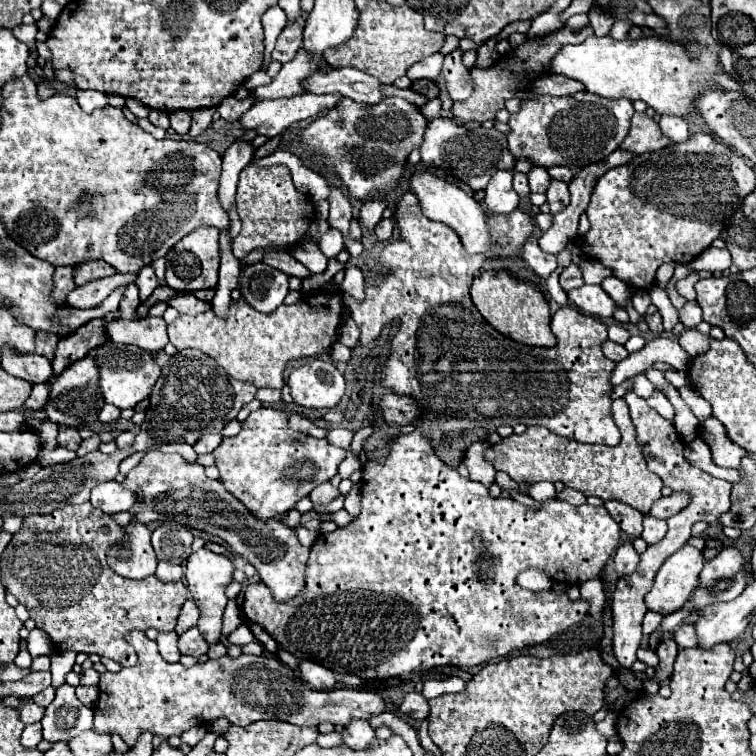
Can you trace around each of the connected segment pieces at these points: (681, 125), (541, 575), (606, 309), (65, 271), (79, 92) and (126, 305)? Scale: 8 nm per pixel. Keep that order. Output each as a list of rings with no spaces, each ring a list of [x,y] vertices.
[[[662,115],[660,129],[664,131],[666,137],[670,137],[670,141],[686,141],[690,137],[686,121],[682,117],[676,117],[676,115]]]
[[[526,569],[526,571],[522,571],[522,573],[518,575],[518,583],[520,583],[524,589],[530,589],[530,591],[534,591],[534,593],[552,589],[550,577],[546,577],[546,573],[540,571],[540,569]]]
[[[584,285],[580,289],[572,289],[568,291],[568,299],[584,313],[590,313],[598,319],[612,317],[618,309],[616,301],[600,285]]]
[[[56,267],[54,271],[54,291],[52,297],[60,303],[66,301],[66,295],[76,289],[74,277],[72,277],[72,267]]]
[[[76,89],[76,101],[78,101],[78,105],[80,105],[86,113],[92,113],[94,109],[106,107],[106,95],[100,93],[100,91]]]
[[[130,283],[130,285],[128,285],[128,289],[124,291],[122,301],[120,301],[120,317],[130,319],[130,321],[140,319],[140,317],[138,317],[138,313],[136,313],[138,305],[140,305],[140,299],[138,299],[138,287],[136,287],[134,283]]]

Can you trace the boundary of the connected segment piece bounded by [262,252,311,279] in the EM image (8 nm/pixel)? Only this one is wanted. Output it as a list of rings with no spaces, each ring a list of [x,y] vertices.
[[[269,252],[263,257],[262,261],[270,267],[274,267],[289,276],[304,279],[311,275],[306,267],[301,263],[298,263],[298,261],[291,257],[287,252]]]

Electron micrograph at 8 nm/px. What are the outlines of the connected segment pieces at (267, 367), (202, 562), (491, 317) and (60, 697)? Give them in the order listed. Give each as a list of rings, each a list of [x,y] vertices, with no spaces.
[[[318,293],[312,299],[300,299],[294,305],[280,305],[270,315],[264,315],[264,313],[252,309],[246,301],[240,299],[240,301],[232,301],[232,305],[228,309],[228,317],[216,317],[216,313],[212,313],[212,309],[208,309],[200,315],[194,315],[194,317],[178,315],[176,321],[168,325],[168,335],[170,335],[170,343],[178,351],[188,349],[188,347],[198,349],[198,351],[206,353],[208,357],[216,359],[218,365],[224,367],[226,373],[238,381],[246,381],[256,387],[282,389],[282,385],[284,385],[282,373],[284,373],[288,361],[300,359],[300,357],[314,357],[314,355],[328,351],[332,347],[332,343],[336,341],[340,317],[342,317],[340,293]]]
[[[198,549],[196,553],[192,553],[186,561],[186,583],[188,589],[192,593],[192,599],[196,603],[196,607],[200,609],[200,619],[198,619],[198,629],[204,637],[204,641],[208,641],[208,645],[214,645],[220,641],[220,629],[222,629],[222,613],[226,609],[226,585],[232,581],[232,573],[234,573],[234,565],[228,557],[212,553],[210,549]]]
[[[506,269],[482,271],[474,277],[470,295],[480,315],[502,335],[524,345],[556,345],[556,337],[550,331],[550,305],[548,301],[544,301],[544,293],[540,293],[536,285],[524,285],[524,281],[516,281],[516,277],[512,277],[512,273],[508,273]]]
[[[64,683],[56,689],[54,701],[46,707],[42,727],[46,741],[70,741],[70,737],[92,727],[92,709],[84,707],[76,697],[74,687]]]

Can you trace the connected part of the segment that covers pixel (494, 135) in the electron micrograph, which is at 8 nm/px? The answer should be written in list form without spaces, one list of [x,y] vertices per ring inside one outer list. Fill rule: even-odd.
[[[438,117],[428,123],[420,153],[422,153],[422,163],[426,167],[446,165],[446,173],[454,177],[460,173],[458,179],[470,185],[474,191],[484,189],[492,173],[496,173],[498,169],[514,169],[514,163],[516,163],[516,159],[508,151],[508,141],[504,133],[496,129],[484,129],[484,127],[468,131],[466,127],[454,123],[448,117]],[[460,161],[462,161],[462,167],[460,167]]]

